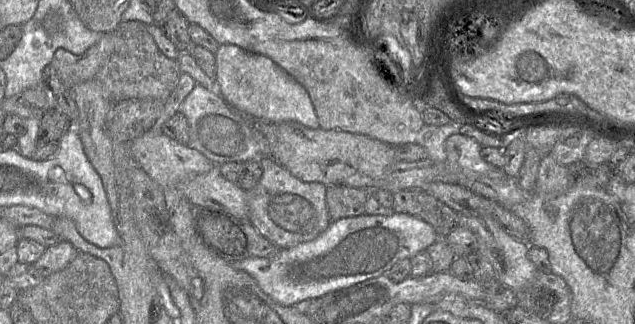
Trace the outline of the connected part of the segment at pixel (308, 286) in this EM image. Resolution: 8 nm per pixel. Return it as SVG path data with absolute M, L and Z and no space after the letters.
M398 212L386 216L365 213L332 221L323 233L311 241L277 249L267 258L246 258L233 262L233 265L250 275L276 303L293 306L306 299L316 299L387 275L398 261L411 259L438 239L434 228L418 217Z

